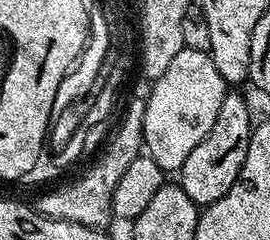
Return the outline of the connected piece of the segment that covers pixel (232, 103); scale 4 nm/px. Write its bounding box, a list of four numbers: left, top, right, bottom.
[178,90,254,209]

